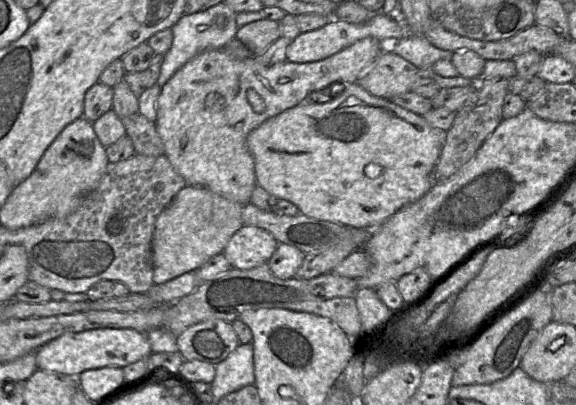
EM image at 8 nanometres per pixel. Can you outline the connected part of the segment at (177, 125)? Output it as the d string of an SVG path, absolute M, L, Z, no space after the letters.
M365 37L320 61L297 63L285 60L273 65L262 64L255 54L237 60L228 56L223 49L202 51L181 67L162 87L155 124L164 143L164 155L187 185L204 187L217 195L246 205L250 203L257 186L254 159L246 146L249 133L266 120L299 105L313 91L331 88L333 84L358 82L383 50L382 41L375 37Z

